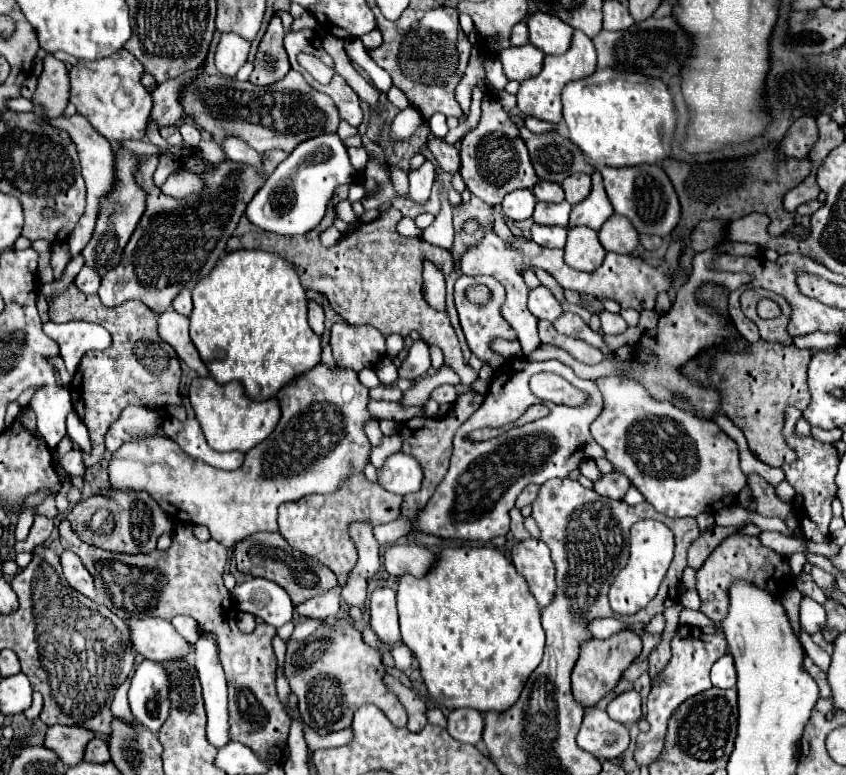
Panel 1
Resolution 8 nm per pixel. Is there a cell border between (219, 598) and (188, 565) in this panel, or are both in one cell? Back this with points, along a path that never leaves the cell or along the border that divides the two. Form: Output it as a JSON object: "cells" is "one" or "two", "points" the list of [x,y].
{"cells":"one","points":[[202,581]]}

